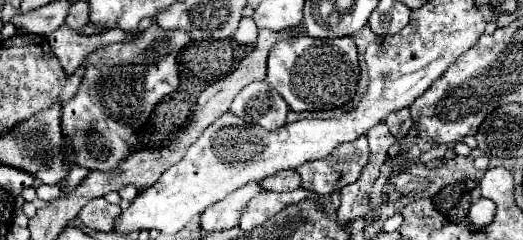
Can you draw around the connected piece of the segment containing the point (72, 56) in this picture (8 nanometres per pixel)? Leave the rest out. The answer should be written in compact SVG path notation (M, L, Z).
M61 25L59 29L55 29L49 35L49 45L51 45L53 55L61 61L65 73L71 75L83 63L83 59L87 55L91 55L97 47L111 45L111 43L125 43L136 39L139 33L125 35L121 29L109 29L103 35L87 37L87 35L79 35L77 31L73 31L67 25Z

